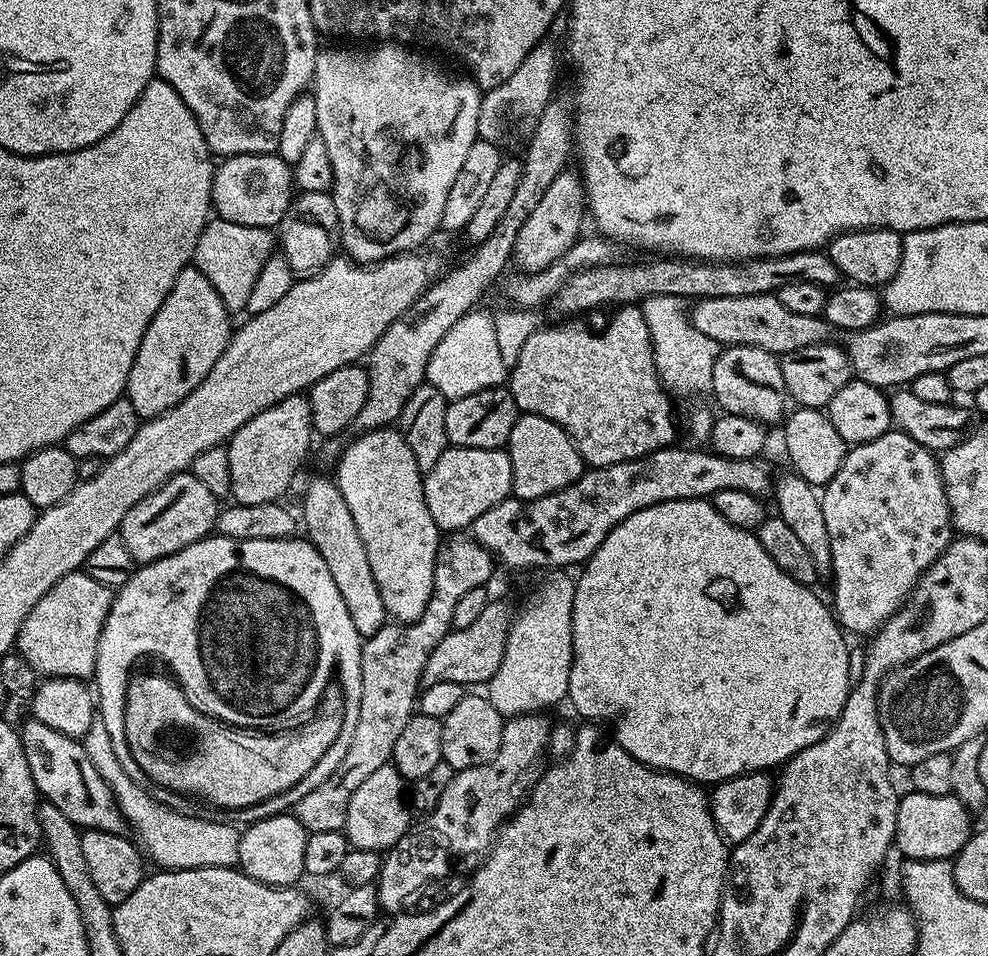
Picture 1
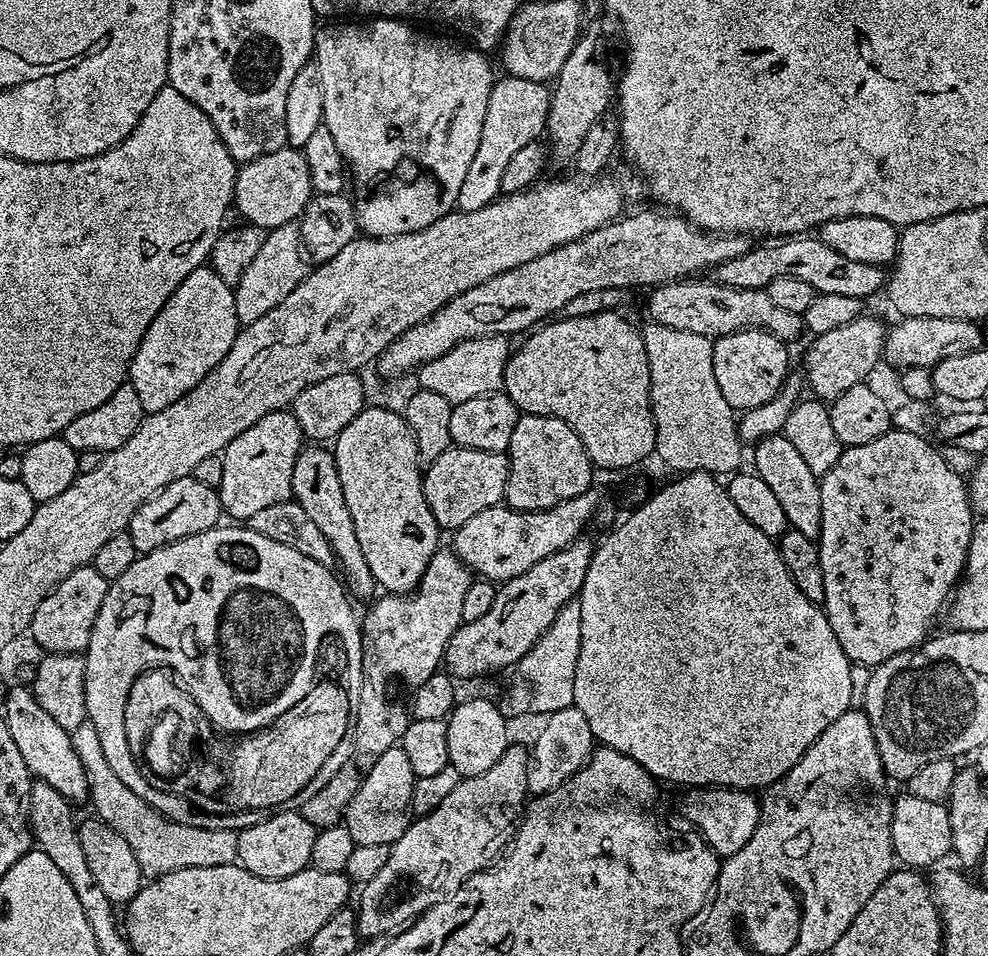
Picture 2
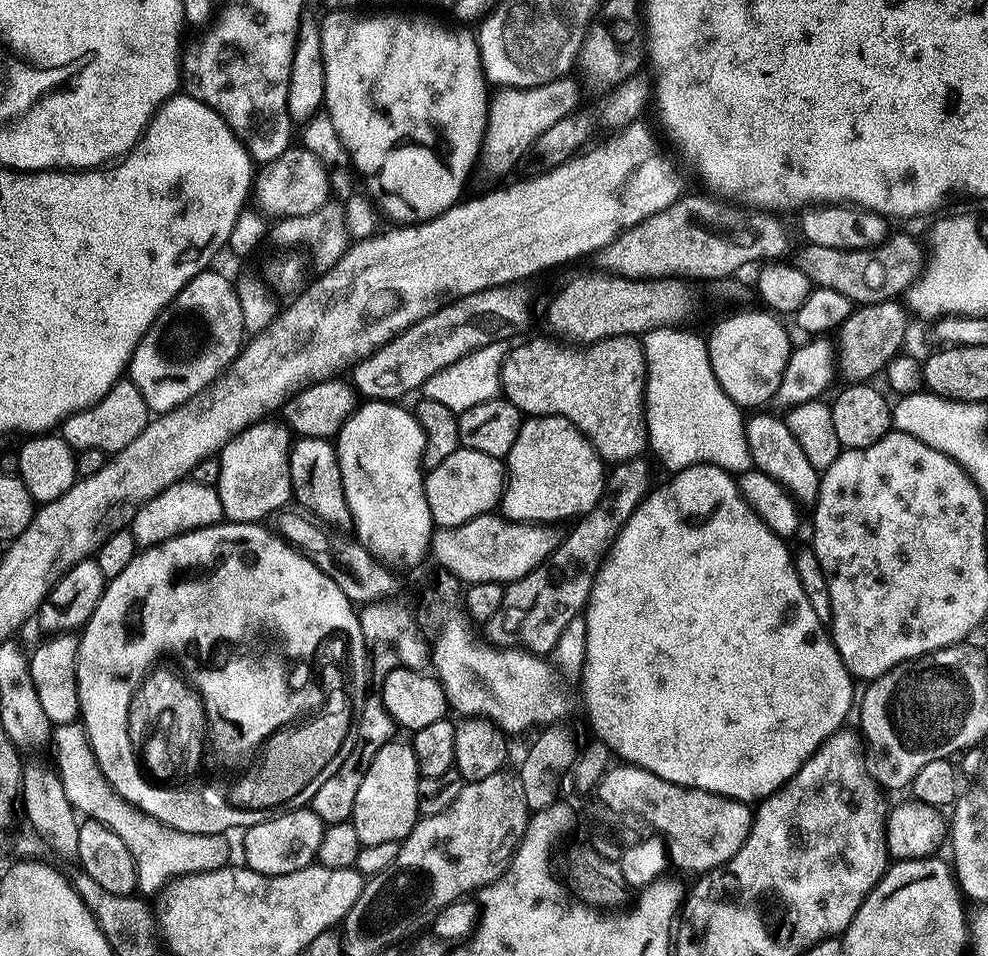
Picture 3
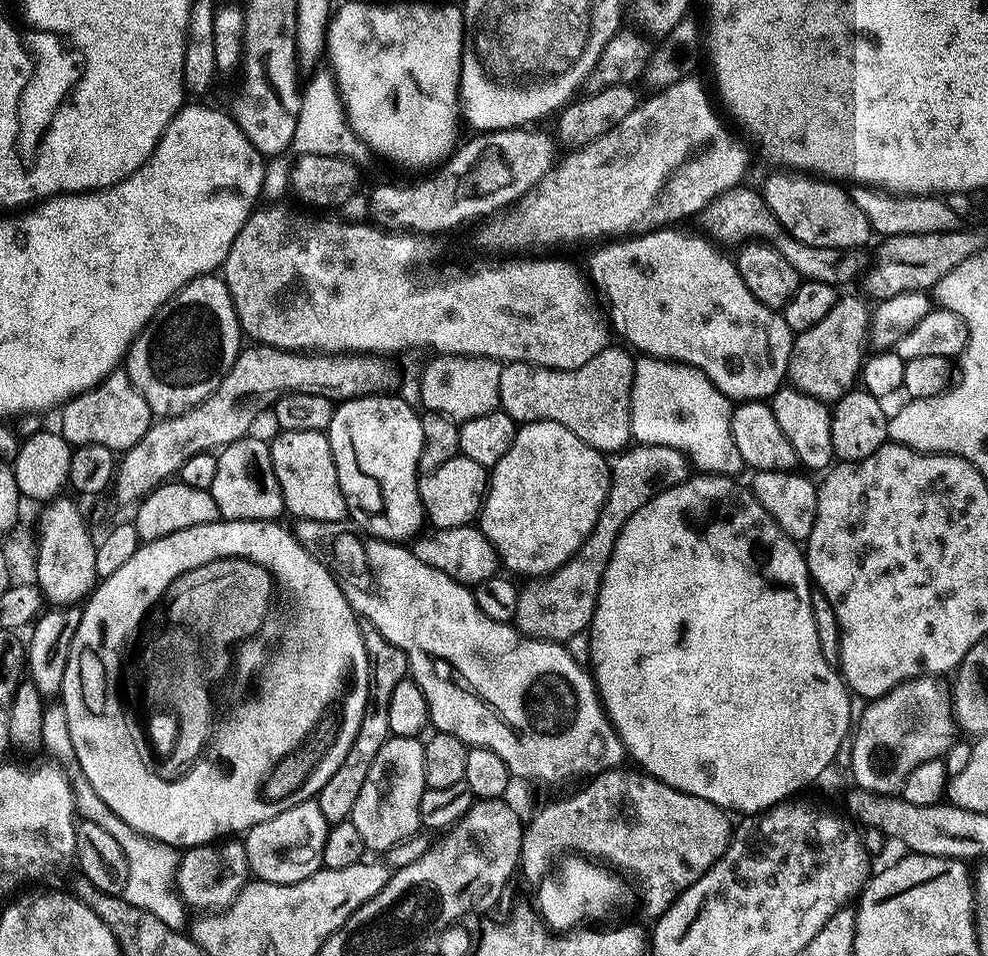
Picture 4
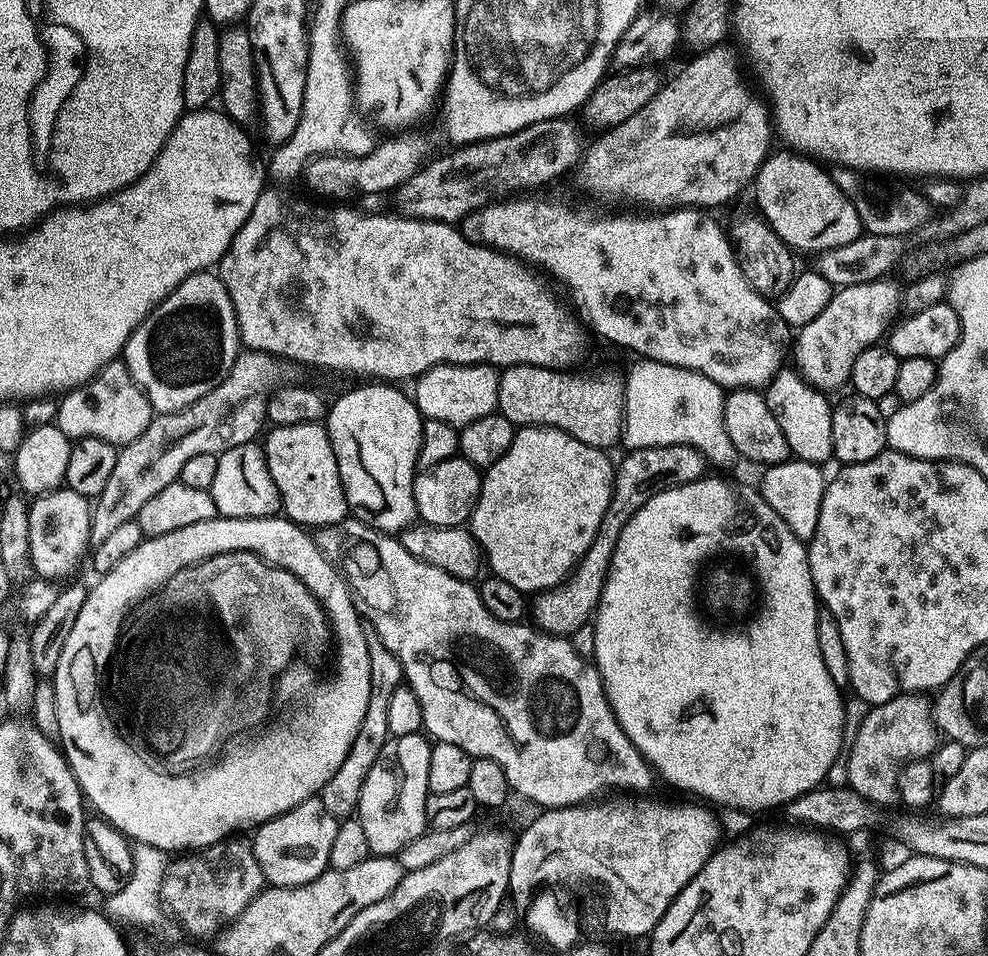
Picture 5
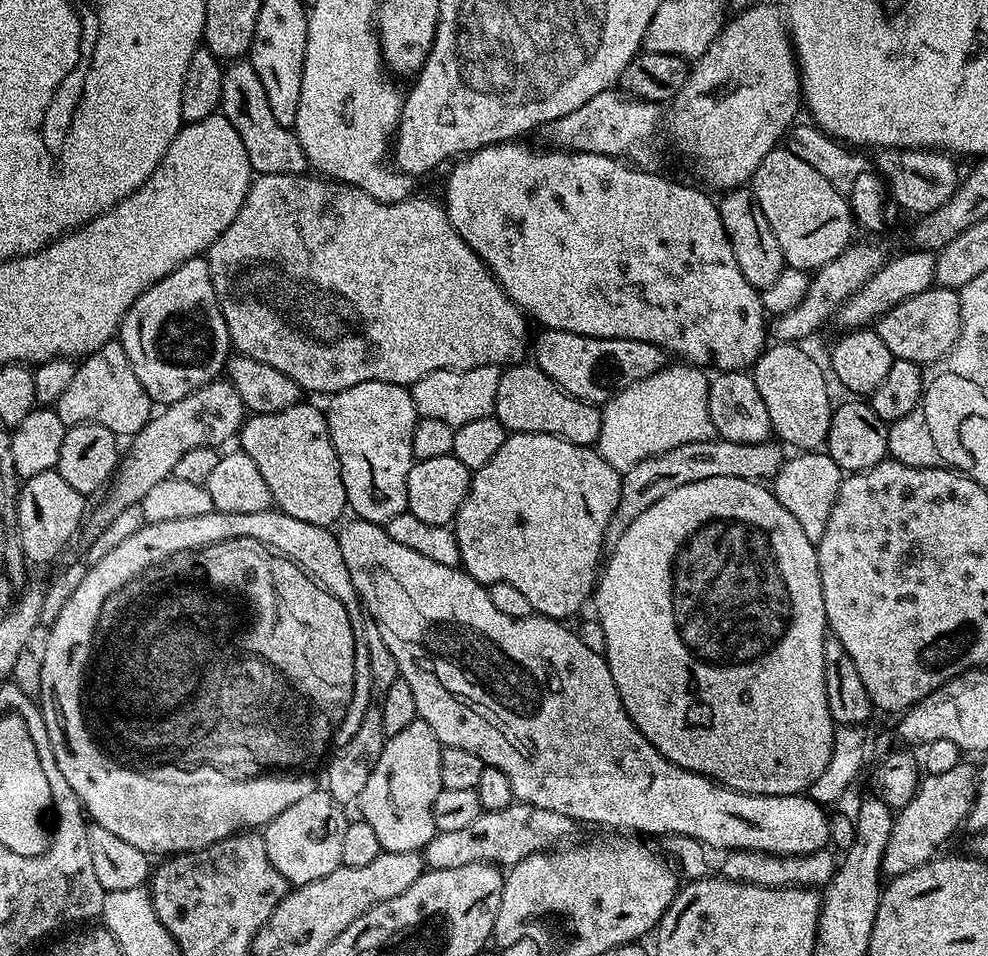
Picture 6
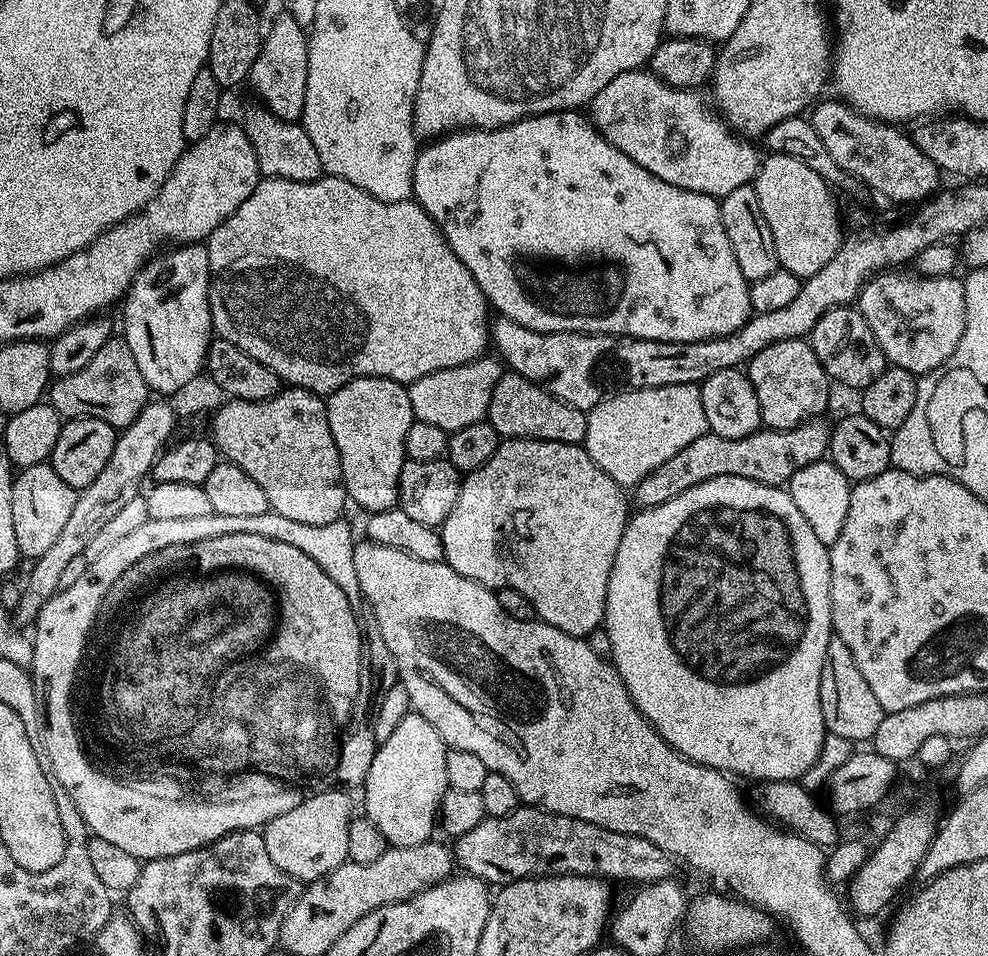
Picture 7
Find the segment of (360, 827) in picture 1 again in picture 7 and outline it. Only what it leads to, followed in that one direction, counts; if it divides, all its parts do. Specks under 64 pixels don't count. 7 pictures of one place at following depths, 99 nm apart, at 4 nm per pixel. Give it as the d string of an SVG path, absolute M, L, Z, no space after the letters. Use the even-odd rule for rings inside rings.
M414 710L409 711L394 734L378 745L370 774L364 779L363 811L372 819L374 826L386 834L393 848L418 846L433 835L432 827L438 824L440 799L448 791L446 782L446 754L444 739Z

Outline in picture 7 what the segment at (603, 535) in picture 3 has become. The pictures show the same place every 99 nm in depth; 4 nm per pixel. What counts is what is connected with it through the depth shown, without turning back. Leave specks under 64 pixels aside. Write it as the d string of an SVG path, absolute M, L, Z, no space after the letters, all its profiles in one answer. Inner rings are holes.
M817 418L797 428L764 428L746 438L722 438L711 434L694 438L690 446L682 446L674 458L666 458L658 470L650 470L650 474L636 484L634 495L637 505L640 508L653 508L662 502L670 502L670 498L678 498L682 490L690 490L690 486L698 486L698 482L719 476L750 478L775 488L787 485L788 479L802 470L802 466L810 466L828 456L830 428L824 422Z

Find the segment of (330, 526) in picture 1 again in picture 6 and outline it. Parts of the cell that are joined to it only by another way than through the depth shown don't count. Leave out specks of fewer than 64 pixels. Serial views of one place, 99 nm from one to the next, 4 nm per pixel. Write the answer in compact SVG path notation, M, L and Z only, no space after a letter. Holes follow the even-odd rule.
M301 402L290 406L290 410L249 415L239 430L238 444L254 458L254 466L270 486L273 505L279 511L323 528L335 525L335 520L346 512L346 486L330 438L328 418L321 409L319 412L314 405Z

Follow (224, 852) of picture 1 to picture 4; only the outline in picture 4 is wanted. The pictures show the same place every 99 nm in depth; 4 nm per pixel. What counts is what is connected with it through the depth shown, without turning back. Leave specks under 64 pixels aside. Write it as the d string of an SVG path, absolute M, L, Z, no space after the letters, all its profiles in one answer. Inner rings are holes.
M45 707L42 718L42 742L43 751L53 756L55 763L59 765L68 783L72 785L72 799L76 801L76 812L80 820L94 822L94 826L102 826L106 834L111 834L122 846L122 854L126 854L126 890L122 894L123 900L130 906L138 906L147 912L168 914L164 912L176 912L182 908L182 900L178 895L176 884L177 872L180 869L181 853L170 847L166 842L158 842L122 822L106 802L98 796L98 790L90 786L86 774L82 774L80 763L74 750L74 742L70 742L70 722L66 722L66 714L63 707Z

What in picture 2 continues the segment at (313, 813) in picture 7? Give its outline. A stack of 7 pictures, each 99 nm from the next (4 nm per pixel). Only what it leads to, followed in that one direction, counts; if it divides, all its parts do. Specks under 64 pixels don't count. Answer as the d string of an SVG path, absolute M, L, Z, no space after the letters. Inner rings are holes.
M303 811L274 812L264 822L236 832L238 854L236 859L241 868L250 874L267 880L290 878L312 863L314 838L318 829L306 819Z

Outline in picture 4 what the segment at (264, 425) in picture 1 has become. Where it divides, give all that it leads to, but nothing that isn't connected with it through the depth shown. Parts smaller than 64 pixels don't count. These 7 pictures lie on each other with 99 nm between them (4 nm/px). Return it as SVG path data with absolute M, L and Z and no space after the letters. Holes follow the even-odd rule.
M249 434L224 445L219 449L216 461L218 474L214 474L214 486L210 489L221 517L225 520L276 520L279 512L285 511L280 483L275 474L272 450L269 441L259 440L255 434Z

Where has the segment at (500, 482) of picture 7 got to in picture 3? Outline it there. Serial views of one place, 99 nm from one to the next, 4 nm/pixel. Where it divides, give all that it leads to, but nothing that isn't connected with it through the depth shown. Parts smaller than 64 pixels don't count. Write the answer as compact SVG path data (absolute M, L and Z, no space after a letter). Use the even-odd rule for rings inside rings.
M561 416L525 419L506 457L504 493L499 515L515 524L555 525L555 520L575 521L599 504L606 487L606 464L586 437Z

